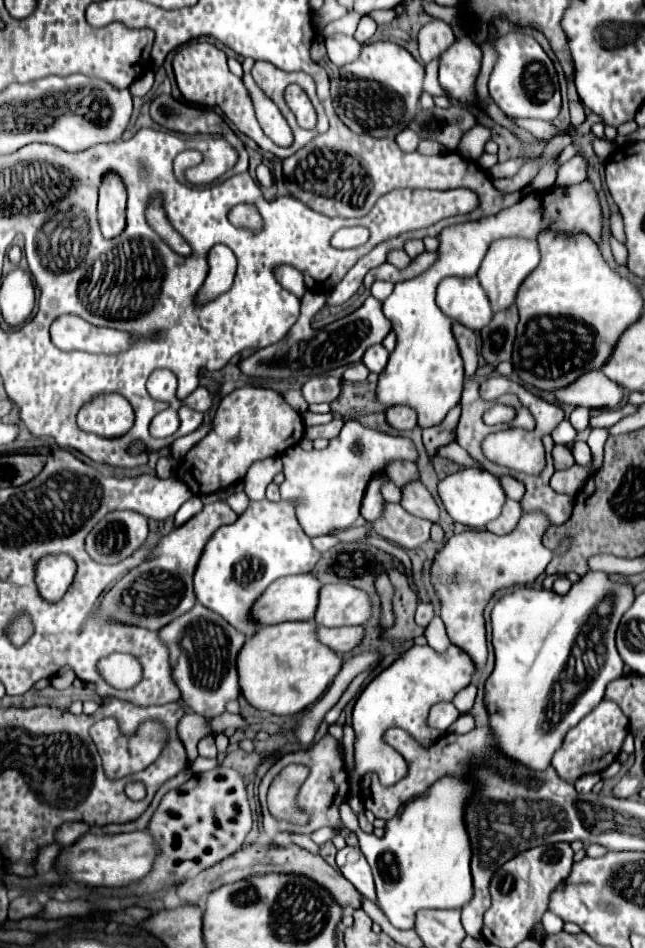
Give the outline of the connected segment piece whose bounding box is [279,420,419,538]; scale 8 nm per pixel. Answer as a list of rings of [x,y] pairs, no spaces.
[[[347,420],[341,434],[329,442],[325,450],[303,450],[293,446],[281,454],[285,480],[279,486],[281,498],[299,498],[297,518],[305,534],[315,538],[333,530],[345,530],[359,518],[361,498],[373,474],[383,472],[391,462],[411,460],[417,462],[419,452],[409,438],[391,436],[363,426],[357,420]]]

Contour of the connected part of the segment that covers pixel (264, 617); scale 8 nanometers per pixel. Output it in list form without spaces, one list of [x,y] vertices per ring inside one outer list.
[[[313,574],[283,576],[263,592],[253,606],[253,616],[261,624],[313,620],[321,586]]]

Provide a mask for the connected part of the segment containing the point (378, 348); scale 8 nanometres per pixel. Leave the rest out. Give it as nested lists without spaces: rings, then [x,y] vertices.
[[[375,344],[375,346],[367,348],[367,352],[365,352],[365,356],[363,356],[363,364],[365,364],[371,372],[375,372],[375,374],[383,372],[387,360],[389,360],[389,352],[385,350],[383,344]]]

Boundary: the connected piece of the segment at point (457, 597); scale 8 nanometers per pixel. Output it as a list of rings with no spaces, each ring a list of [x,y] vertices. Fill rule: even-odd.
[[[543,512],[523,514],[519,526],[505,536],[497,536],[489,530],[465,530],[447,540],[433,562],[433,586],[441,598],[441,618],[447,626],[451,644],[469,654],[477,670],[483,670],[487,662],[487,638],[483,608],[491,594],[499,588],[531,584],[557,556],[569,552],[569,544],[561,544],[559,550],[549,550],[541,544],[541,536],[551,526]]]

